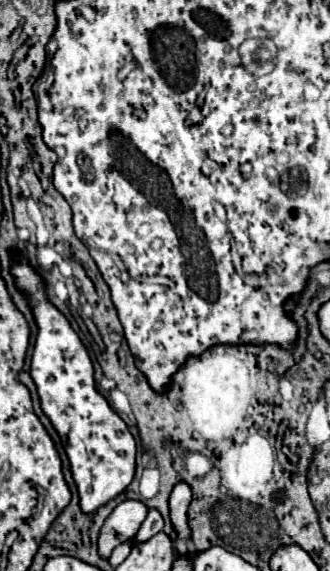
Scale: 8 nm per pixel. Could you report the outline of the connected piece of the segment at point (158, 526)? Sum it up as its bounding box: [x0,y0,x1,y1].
[136,510,164,542]

